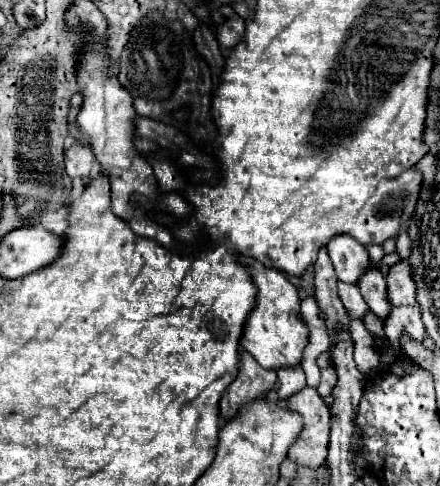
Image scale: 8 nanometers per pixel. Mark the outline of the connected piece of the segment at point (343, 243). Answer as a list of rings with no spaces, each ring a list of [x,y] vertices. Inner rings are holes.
[[[337,237],[327,245],[331,263],[335,267],[335,275],[339,281],[357,285],[361,275],[365,273],[365,269],[369,267],[369,255],[367,249],[353,241],[351,237]]]

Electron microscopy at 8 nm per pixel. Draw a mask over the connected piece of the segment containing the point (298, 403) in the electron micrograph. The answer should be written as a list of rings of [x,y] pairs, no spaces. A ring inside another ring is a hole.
[[[305,387],[301,393],[289,397],[285,401],[285,407],[293,413],[301,413],[303,417],[303,431],[291,445],[287,459],[293,461],[295,465],[317,469],[325,461],[329,445],[331,415],[327,405],[319,397],[317,389]]]

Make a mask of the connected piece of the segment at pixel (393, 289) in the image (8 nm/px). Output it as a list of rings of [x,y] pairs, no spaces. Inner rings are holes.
[[[403,259],[389,269],[387,285],[389,285],[389,301],[393,305],[417,305],[417,299],[415,299],[417,287],[413,281],[409,259]]]

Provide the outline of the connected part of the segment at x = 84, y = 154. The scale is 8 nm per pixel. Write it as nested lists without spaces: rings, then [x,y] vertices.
[[[73,143],[65,149],[65,169],[69,177],[81,177],[81,179],[89,179],[91,175],[91,167],[93,167],[93,151],[89,145],[81,145],[81,143]]]

